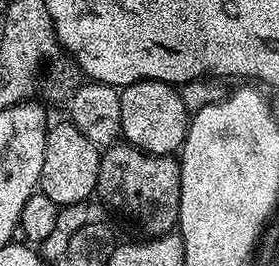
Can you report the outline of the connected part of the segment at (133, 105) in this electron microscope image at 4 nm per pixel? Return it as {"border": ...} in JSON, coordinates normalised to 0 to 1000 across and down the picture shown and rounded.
{"border":[[[516,297],[434,342],[434,391],[441,395],[441,455],[434,459],[434,504],[444,534],[473,553],[498,556],[545,583],[620,583],[663,534],[663,508],[677,496],[681,421],[649,372],[645,338],[624,316],[573,312],[552,297]]]}

